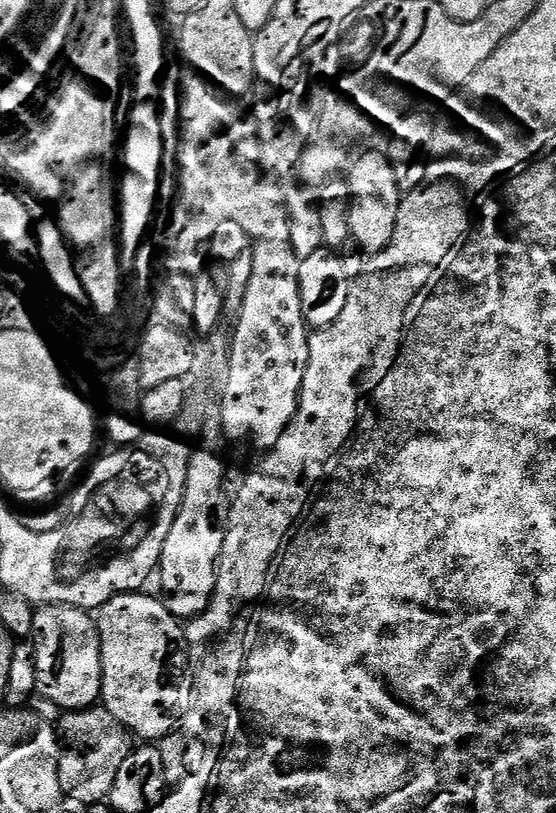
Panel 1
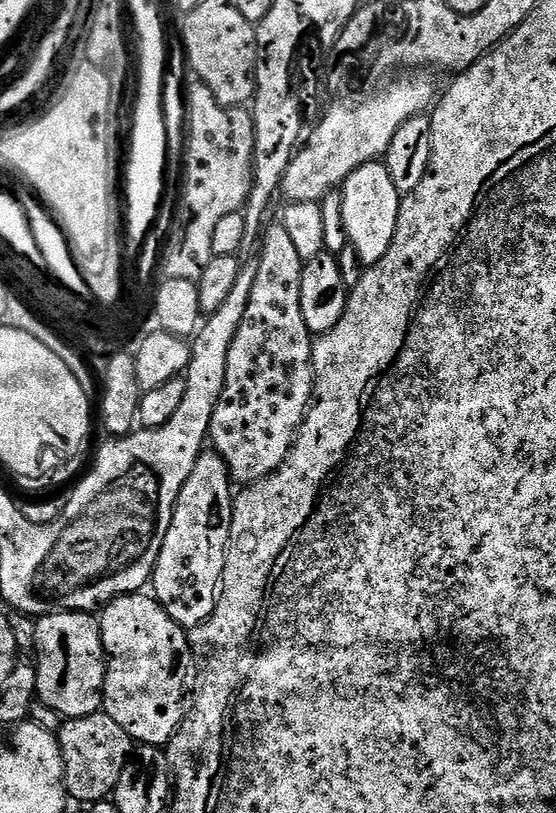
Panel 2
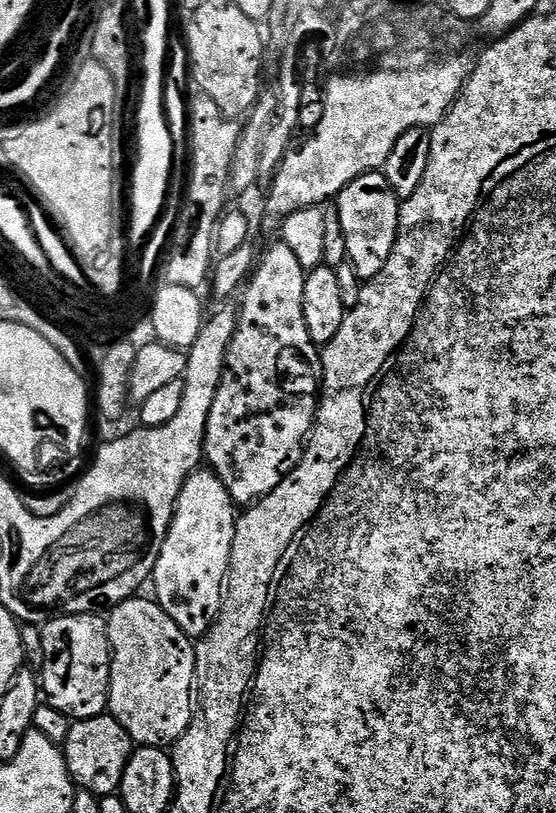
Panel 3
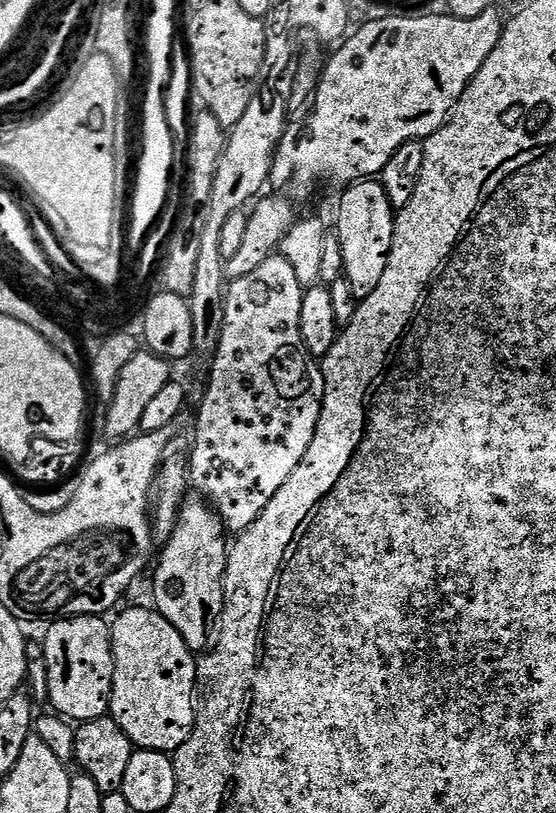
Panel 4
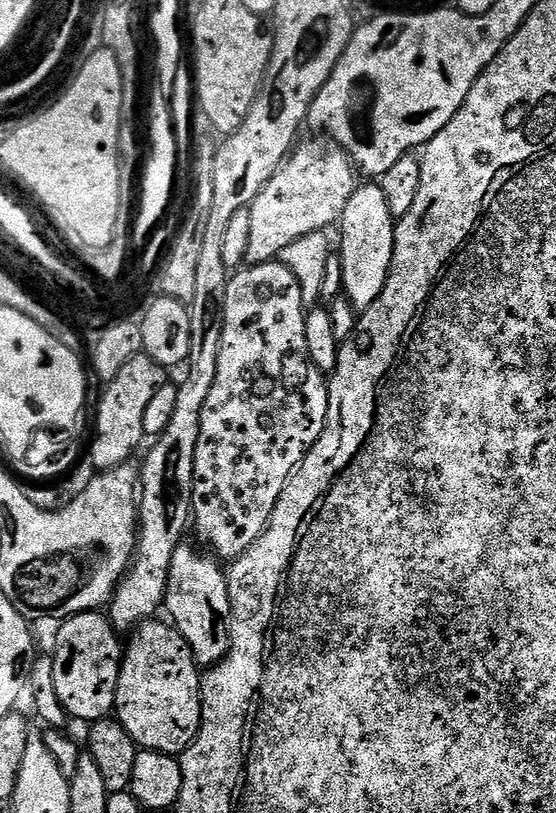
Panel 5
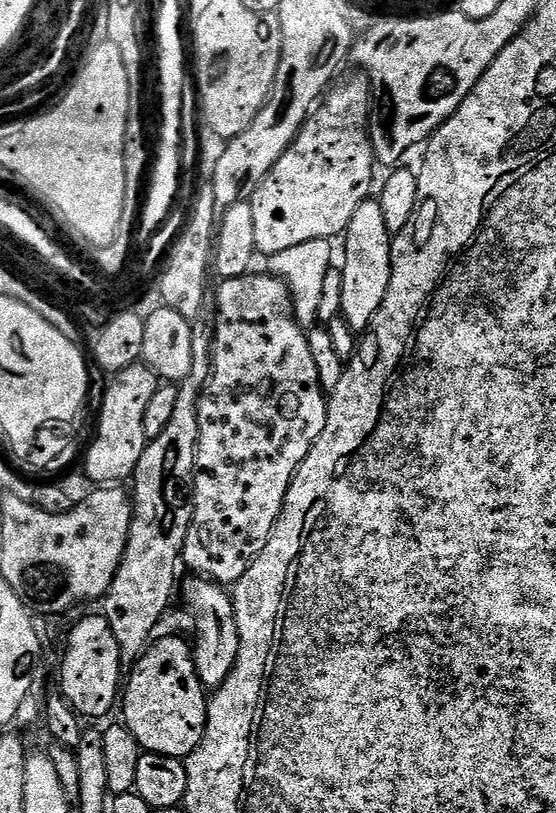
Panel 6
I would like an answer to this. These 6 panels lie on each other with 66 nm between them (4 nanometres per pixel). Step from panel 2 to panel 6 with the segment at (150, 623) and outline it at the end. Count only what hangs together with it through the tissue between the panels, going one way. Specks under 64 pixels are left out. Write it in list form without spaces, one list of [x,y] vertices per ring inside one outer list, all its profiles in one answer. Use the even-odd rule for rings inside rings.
[[[168,636],[165,640],[153,639],[141,654],[140,659],[131,665],[126,683],[122,688],[122,723],[134,734],[144,752],[157,752],[163,756],[187,758],[200,745],[204,727],[208,721],[208,702],[204,683],[198,678],[196,658],[193,649],[184,640]]]

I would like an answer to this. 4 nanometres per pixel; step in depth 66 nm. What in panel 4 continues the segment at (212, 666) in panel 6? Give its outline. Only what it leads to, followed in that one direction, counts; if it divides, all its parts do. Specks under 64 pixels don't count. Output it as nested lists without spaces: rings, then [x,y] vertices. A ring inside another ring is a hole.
[[[199,494],[189,495],[184,501],[176,528],[172,537],[163,545],[164,554],[156,566],[156,577],[152,580],[152,592],[156,595],[155,611],[163,614],[182,634],[193,653],[204,654],[212,647],[220,634],[220,619],[224,616],[224,571],[228,565],[229,541],[224,541],[226,529],[220,515],[205,497]]]

